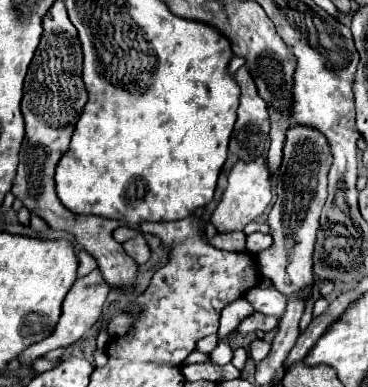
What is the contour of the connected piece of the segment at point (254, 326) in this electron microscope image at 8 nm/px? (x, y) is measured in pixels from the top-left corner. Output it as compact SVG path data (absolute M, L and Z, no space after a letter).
M253 312L253 314L249 314L247 318L241 320L241 324L237 326L237 332L241 332L241 334L257 332L257 330L269 332L269 330L273 330L277 324L279 324L279 318L275 318L275 316L265 316L265 314L259 314L259 312Z

